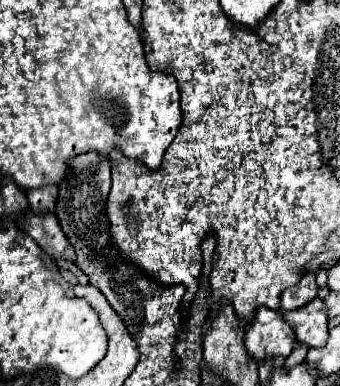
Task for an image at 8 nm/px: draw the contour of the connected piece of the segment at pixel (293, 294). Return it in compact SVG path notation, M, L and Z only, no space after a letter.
M305 273L297 285L283 291L281 309L291 311L291 309L299 309L307 305L313 297L317 297L317 289L319 287L315 283L315 273Z

